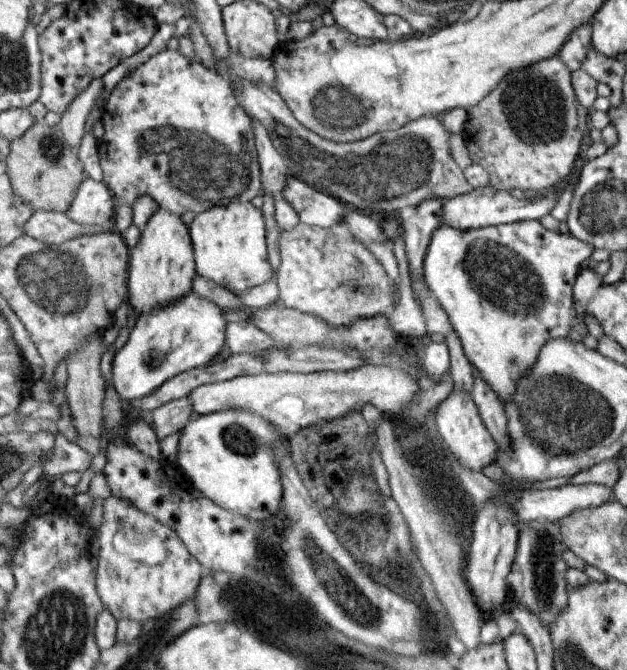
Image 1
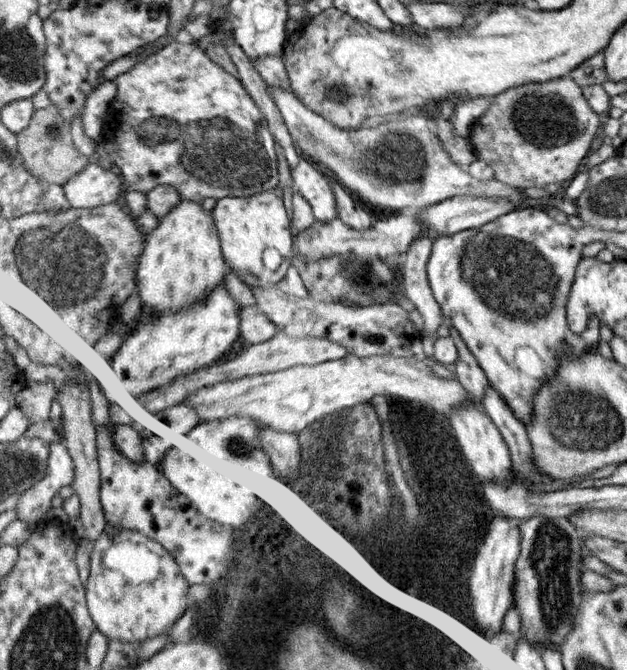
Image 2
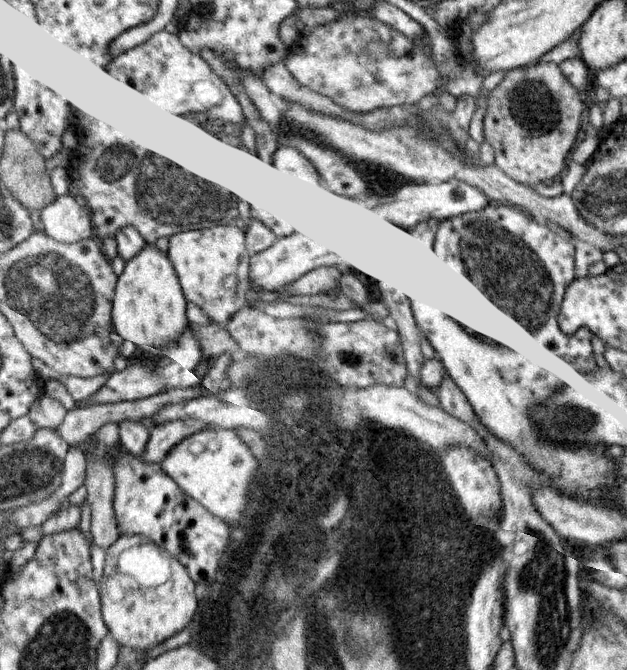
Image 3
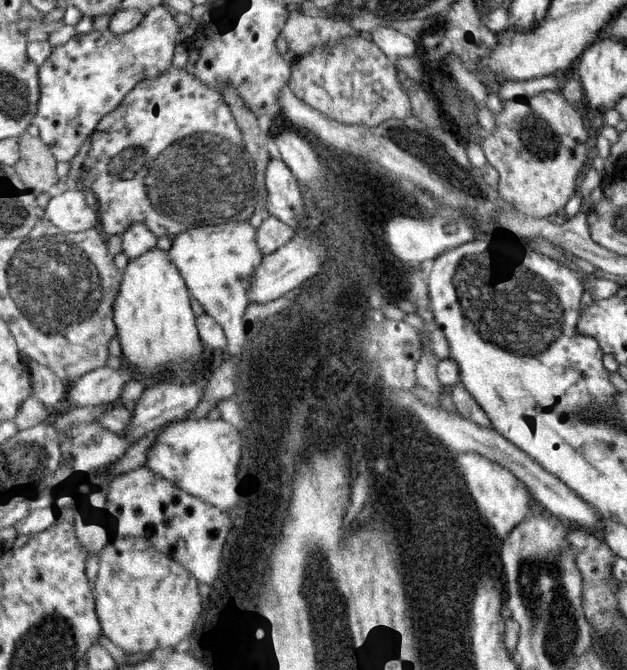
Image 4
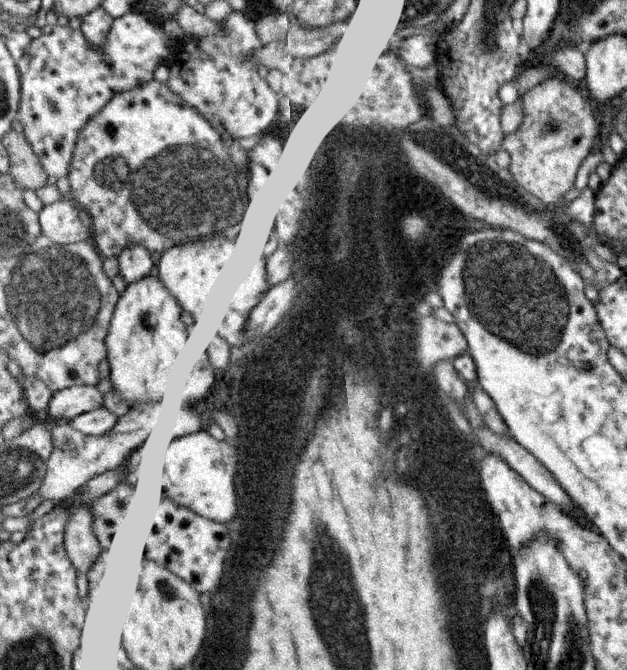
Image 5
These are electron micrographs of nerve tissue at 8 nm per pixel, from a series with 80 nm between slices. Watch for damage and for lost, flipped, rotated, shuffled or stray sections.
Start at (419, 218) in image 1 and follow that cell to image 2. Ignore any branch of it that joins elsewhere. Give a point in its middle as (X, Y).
(416, 288)

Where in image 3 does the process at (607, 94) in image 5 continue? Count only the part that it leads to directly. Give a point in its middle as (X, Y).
(607, 40)

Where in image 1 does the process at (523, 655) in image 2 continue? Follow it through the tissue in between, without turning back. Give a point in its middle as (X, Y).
(523, 662)

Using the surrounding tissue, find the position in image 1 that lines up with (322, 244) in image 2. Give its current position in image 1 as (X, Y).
(305, 252)

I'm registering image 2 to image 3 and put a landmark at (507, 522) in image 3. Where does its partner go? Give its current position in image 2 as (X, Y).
(527, 515)

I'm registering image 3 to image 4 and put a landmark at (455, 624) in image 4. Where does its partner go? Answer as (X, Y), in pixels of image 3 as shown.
(450, 648)

